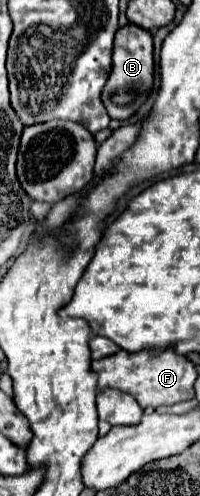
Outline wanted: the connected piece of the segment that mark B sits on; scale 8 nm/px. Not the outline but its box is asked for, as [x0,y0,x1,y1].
[102,24,154,120]

